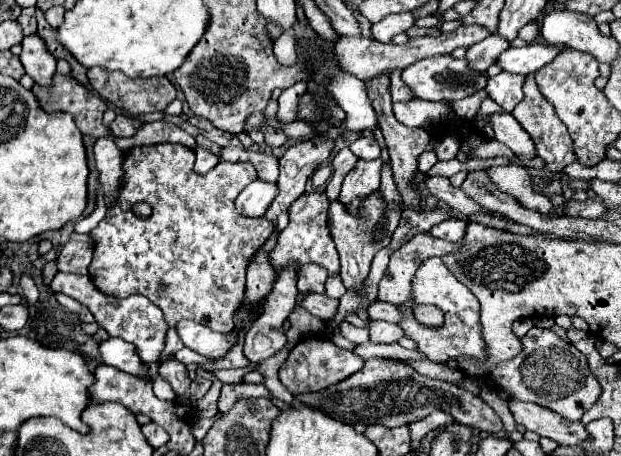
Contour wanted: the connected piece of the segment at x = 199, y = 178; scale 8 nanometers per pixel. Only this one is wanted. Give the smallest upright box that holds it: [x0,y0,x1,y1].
[89,143,273,333]

